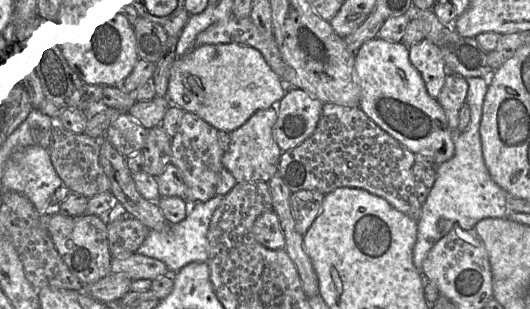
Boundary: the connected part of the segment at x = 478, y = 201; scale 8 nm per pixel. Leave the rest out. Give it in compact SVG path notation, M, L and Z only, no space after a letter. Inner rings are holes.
M466 78L466 103L470 108L470 123L461 133L455 133L453 157L436 168L436 181L422 205L417 221L417 238L413 248L413 263L421 272L422 265L432 247L453 228L471 230L485 218L504 218L508 213L509 195L491 178L483 159L480 140L480 122L488 78Z

